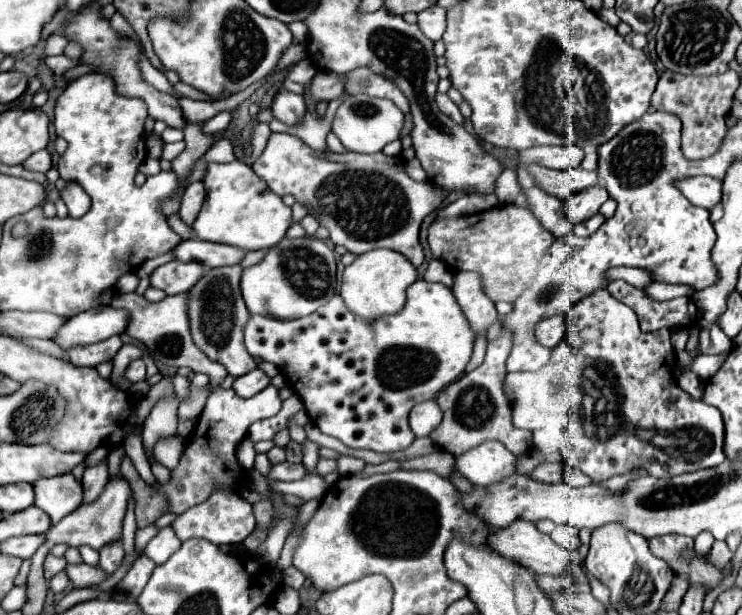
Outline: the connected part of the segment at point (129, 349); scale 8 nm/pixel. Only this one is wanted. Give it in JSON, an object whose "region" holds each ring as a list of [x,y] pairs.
{"region":[[[123,345],[123,347],[119,349],[119,353],[113,357],[115,367],[113,367],[111,381],[113,381],[113,383],[119,383],[119,381],[121,381],[121,377],[125,375],[127,365],[129,365],[133,359],[139,359],[141,355],[143,355],[143,351],[141,351],[137,345]]]}

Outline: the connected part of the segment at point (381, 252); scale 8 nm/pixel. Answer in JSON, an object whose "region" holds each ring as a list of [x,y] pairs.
{"region":[[[375,249],[355,257],[355,261],[349,267],[345,267],[339,295],[343,297],[351,313],[371,323],[383,315],[399,313],[405,305],[405,291],[415,281],[417,281],[417,271],[401,253],[391,249]]]}

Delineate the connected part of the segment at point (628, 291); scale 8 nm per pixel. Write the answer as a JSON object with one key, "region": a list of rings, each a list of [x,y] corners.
{"region":[[[615,279],[609,281],[607,289],[613,293],[615,299],[629,305],[641,323],[643,331],[657,331],[663,327],[687,327],[693,325],[697,319],[697,305],[691,297],[677,297],[671,301],[653,301],[641,289]]]}

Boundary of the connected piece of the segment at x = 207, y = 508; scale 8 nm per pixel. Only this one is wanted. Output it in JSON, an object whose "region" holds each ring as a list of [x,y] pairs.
{"region":[[[219,487],[211,493],[211,497],[191,509],[187,509],[183,515],[179,515],[171,525],[181,541],[199,537],[207,539],[215,545],[239,545],[245,541],[245,537],[255,529],[255,515],[251,503],[243,501],[233,489]]]}

